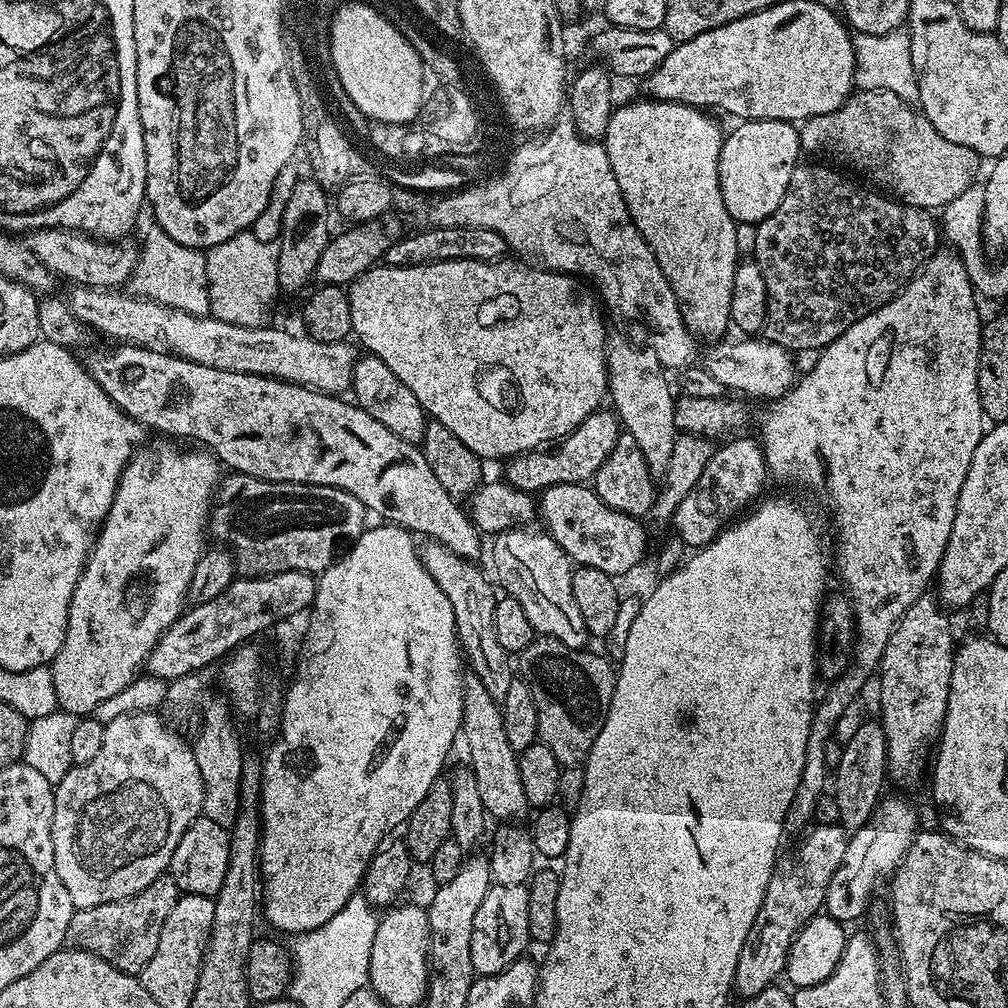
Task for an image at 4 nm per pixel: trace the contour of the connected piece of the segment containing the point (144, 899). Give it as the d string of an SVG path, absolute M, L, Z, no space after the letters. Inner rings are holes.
M165 874L130 898L93 908L77 908L70 918L70 926L66 926L64 943L68 948L94 954L118 970L139 974L146 962L154 958L154 950L158 950L158 934L162 934L162 922L166 922L166 914L174 910L174 902L181 894L171 874Z

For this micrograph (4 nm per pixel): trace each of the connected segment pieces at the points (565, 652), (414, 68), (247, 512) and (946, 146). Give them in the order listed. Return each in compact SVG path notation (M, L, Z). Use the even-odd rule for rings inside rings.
M540 636L518 656L519 675L527 682L530 694L534 698L534 710L538 718L536 734L539 743L546 745L552 751L561 766L580 766L588 759L614 698L617 669L613 661L611 664L606 657L588 651L571 648L565 644L557 646L554 638Z
M367 2L344 4L333 11L329 26L330 68L336 72L351 102L364 118L378 123L398 123L411 125L424 104L424 64L414 63L412 51L415 50L403 31L384 17L378 9Z
M232 472L219 481L218 500L219 496L220 508L213 507L210 512L210 532L226 546L235 571L244 578L273 576L279 572L322 573L336 563L341 553L352 547L366 527L364 504L358 502L354 494L346 494L346 490L334 486L283 484Z
M853 91L838 110L830 110L830 114L818 114L803 121L799 125L800 146L805 153L813 152L816 158L829 156L837 165L845 164L865 176L869 185L891 194L902 204L925 210L943 210L947 204L954 202L962 190L977 183L976 171L982 164L970 146L958 146L958 142L950 142L942 138L938 130L909 101L901 100L896 94L882 91Z

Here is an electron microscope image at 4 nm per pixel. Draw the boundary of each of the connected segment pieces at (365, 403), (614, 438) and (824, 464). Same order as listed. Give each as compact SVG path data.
M364 354L357 359L352 371L350 396L356 407L366 410L370 418L382 422L382 426L386 426L390 434L398 434L402 442L410 442L417 446L422 442L429 417L418 402L418 398L414 398L414 393L390 371L390 366L386 366L382 358Z
M604 411L590 413L569 436L547 450L523 452L521 456L511 457L503 465L503 479L512 488L529 494L539 494L559 484L588 484L595 477L598 466L610 458L610 450L614 450L614 442L618 442L622 433L619 419L611 411Z
M937 250L933 252L932 255L924 261L924 265L920 267L919 272L917 272L916 275L913 276L912 279L900 289L900 292L897 296L895 296L894 299L892 299L890 302L886 302L878 310L874 310L870 314L866 314L861 320L856 320L846 331L843 332L839 338L837 338L837 340L832 340L829 344L824 345L822 351L819 353L819 355L817 355L821 356L813 362L812 369L810 369L809 372L801 378L801 380L799 377L799 379L793 383L792 389L788 391L785 396L780 397L779 400L771 401L771 403L765 407L768 409L766 409L765 412L760 416L760 434L758 434L758 441L761 448L763 448L763 454L767 464L767 471L771 473L773 477L776 475L778 479L785 480L785 482L788 484L797 484L797 486L800 488L812 487L813 490L820 495L821 502L824 503L830 511L832 511L832 524L834 527L836 527L836 552L834 548L834 568L835 571L836 568L838 571L840 571L840 580L842 583L844 583L845 588L843 588L843 591L846 593L848 599L852 601L852 613L854 613L856 616L856 646L852 649L852 662L849 664L844 673L838 677L838 679L831 681L831 683L825 687L828 689L825 690L824 697L822 697L821 700L819 697L818 703L815 705L812 714L812 721L810 722L810 734L808 735L808 741L806 742L806 762L802 766L802 776L798 782L798 788L794 790L794 798L786 810L786 818L784 819L785 833L787 833L789 837L792 836L792 838L799 837L801 833L803 833L805 829L807 829L809 825L813 823L816 814L816 803L818 802L818 798L825 795L826 788L824 788L824 783L826 783L827 780L829 783L830 780L830 760L828 764L828 739L829 742L833 739L833 732L835 730L835 724L838 722L838 718L841 718L843 712L846 711L847 708L851 708L857 703L856 695L863 690L864 683L866 683L868 680L868 675L870 675L871 672L873 675L873 673L879 669L880 659L882 659L884 656L884 651L886 650L886 642L890 642L890 634L896 629L897 624L900 623L902 614L906 614L906 610L910 610L910 606L914 606L914 602L918 599L918 597L925 595L925 593L929 591L930 585L933 583L936 573L940 571L942 554L946 550L946 542L950 538L950 530L954 526L954 514L956 513L956 507L958 506L958 494L962 490L962 482L966 482L966 470L970 470L970 458L974 458L974 450L978 450L978 442L982 437L984 437L986 431L986 417L984 411L982 410L982 406L980 405L980 395L978 394L980 330L982 327L982 319L980 320L980 308L978 305L976 305L977 297L974 295L974 289L972 287L972 283L970 282L970 278L968 277L968 271L960 260L960 257L956 255L955 251L947 251L948 252Z

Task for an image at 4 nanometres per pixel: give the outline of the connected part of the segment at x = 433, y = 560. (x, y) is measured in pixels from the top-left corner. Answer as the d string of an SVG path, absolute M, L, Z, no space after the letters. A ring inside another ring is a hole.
M428 542L419 549L420 561L426 566L430 578L438 582L442 594L450 598L450 607L454 610L456 623L456 639L466 657L471 675L486 686L486 694L497 702L506 698L506 689L514 678L514 668L508 665L509 657L498 646L498 638L494 638L494 606L498 599L497 593L492 593L494 584L476 569L477 565L471 560L463 560L454 550L435 542Z

